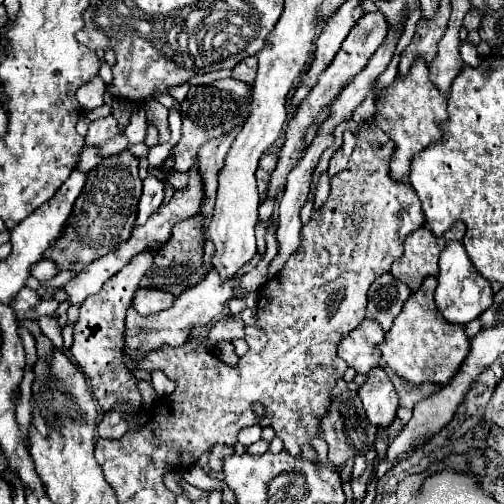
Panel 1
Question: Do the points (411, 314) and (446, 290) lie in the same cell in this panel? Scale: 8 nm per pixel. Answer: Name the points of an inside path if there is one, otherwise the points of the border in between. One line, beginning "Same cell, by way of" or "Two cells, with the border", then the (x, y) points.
Two cells, with the border (437, 277), (438, 284), (434, 293), (437, 312), (449, 324), (464, 327)

